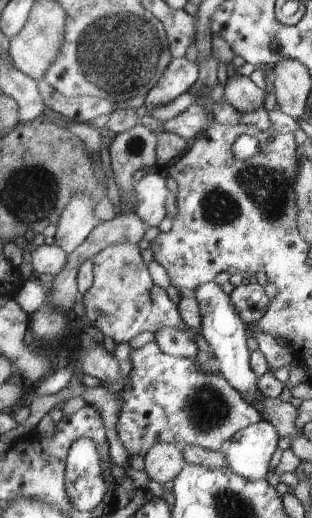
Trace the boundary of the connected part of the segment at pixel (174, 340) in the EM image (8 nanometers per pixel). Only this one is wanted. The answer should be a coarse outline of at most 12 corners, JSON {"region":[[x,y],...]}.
{"region":[[163,328],[154,341],[165,354],[195,358],[198,332]]}

